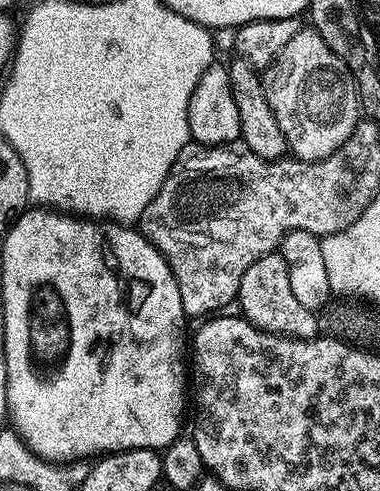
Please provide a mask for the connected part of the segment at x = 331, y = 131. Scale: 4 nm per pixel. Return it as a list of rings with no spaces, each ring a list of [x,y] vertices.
[[[302,27],[286,47],[272,61],[269,69],[263,70],[262,80],[266,103],[270,103],[270,111],[274,111],[274,119],[278,119],[278,127],[282,127],[282,135],[286,135],[291,156],[297,161],[321,161],[326,159],[348,136],[356,130],[361,120],[360,96],[356,94],[356,84],[342,59],[326,47],[322,35],[318,35],[311,27]]]

